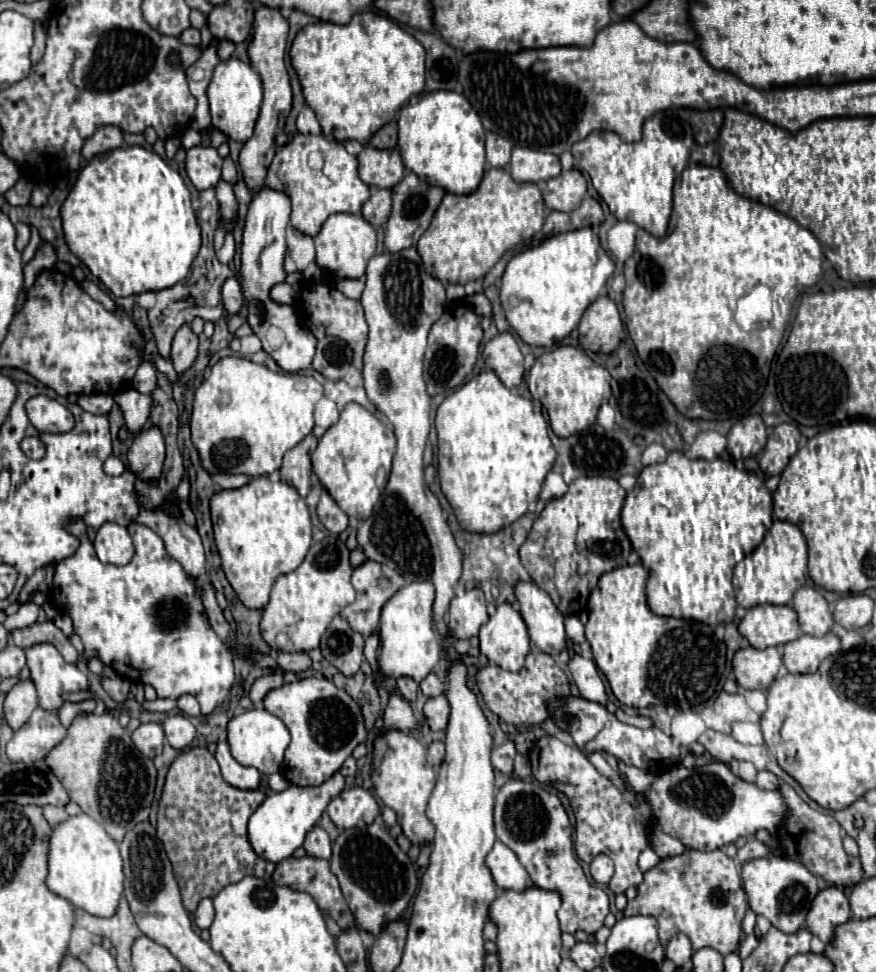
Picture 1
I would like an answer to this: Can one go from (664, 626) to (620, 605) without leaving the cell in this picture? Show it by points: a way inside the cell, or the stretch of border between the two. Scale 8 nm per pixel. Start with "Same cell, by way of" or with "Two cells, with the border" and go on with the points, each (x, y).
Same cell, by way of (628, 627)

